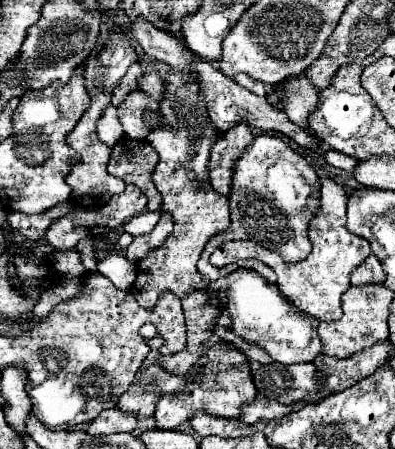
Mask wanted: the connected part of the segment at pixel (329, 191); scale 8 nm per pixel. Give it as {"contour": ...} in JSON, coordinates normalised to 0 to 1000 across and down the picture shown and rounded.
{"contour":[[[813,396],[813,463],[782,499],[782,530],[792,543],[792,561],[777,570],[777,579],[754,586],[727,586],[701,566],[661,543],[633,535],[580,537],[559,543],[534,566],[534,588],[549,597],[565,597],[595,579],[646,577],[681,592],[706,624],[711,655],[747,677],[767,699],[808,713],[808,717],[848,717],[863,708],[863,655],[889,637],[889,606],[924,584],[924,575],[939,566],[939,552],[929,535],[909,535],[904,526],[889,526],[873,508],[873,468],[878,468],[878,432],[873,423],[848,410],[843,401]]]}

